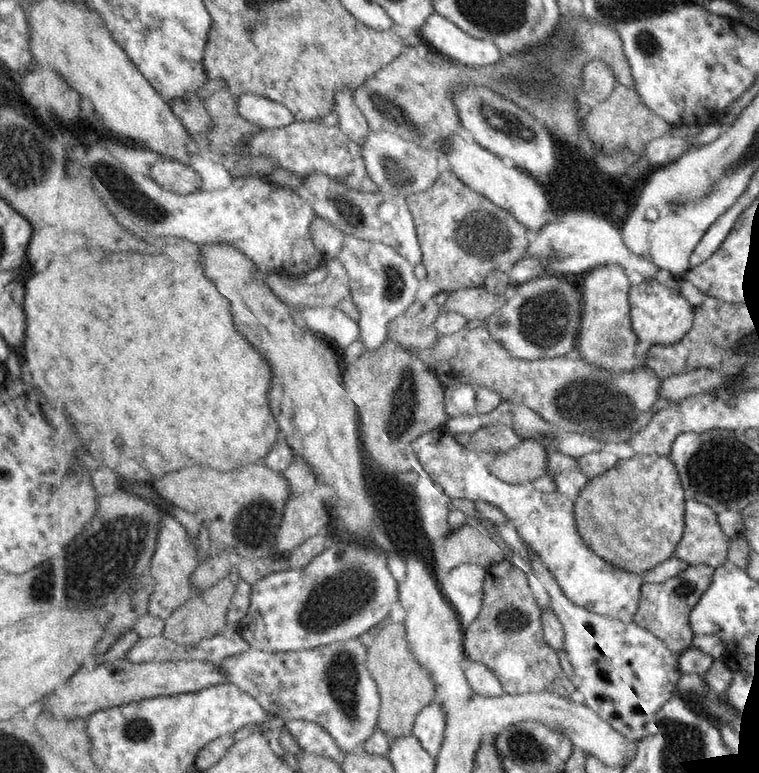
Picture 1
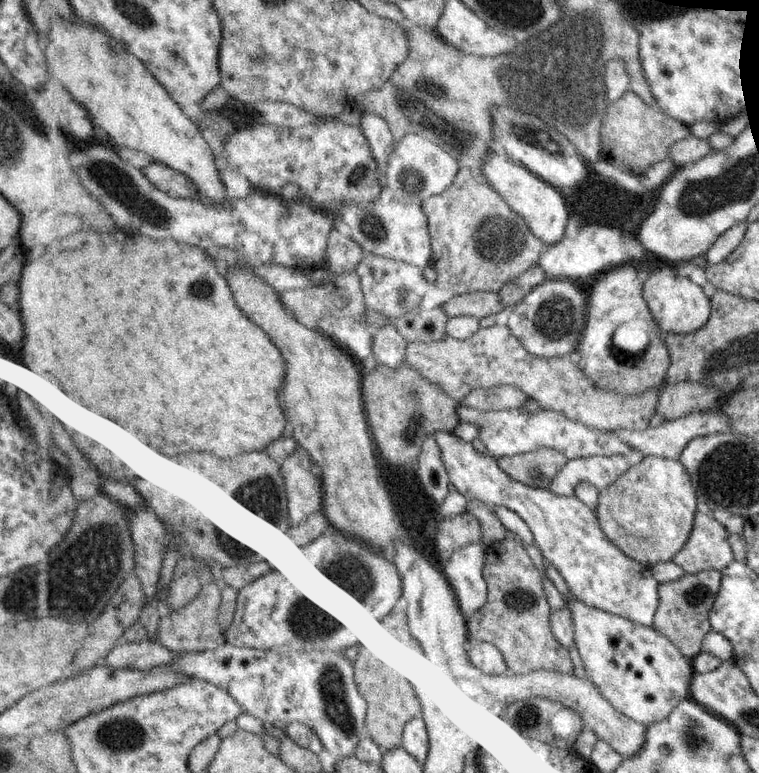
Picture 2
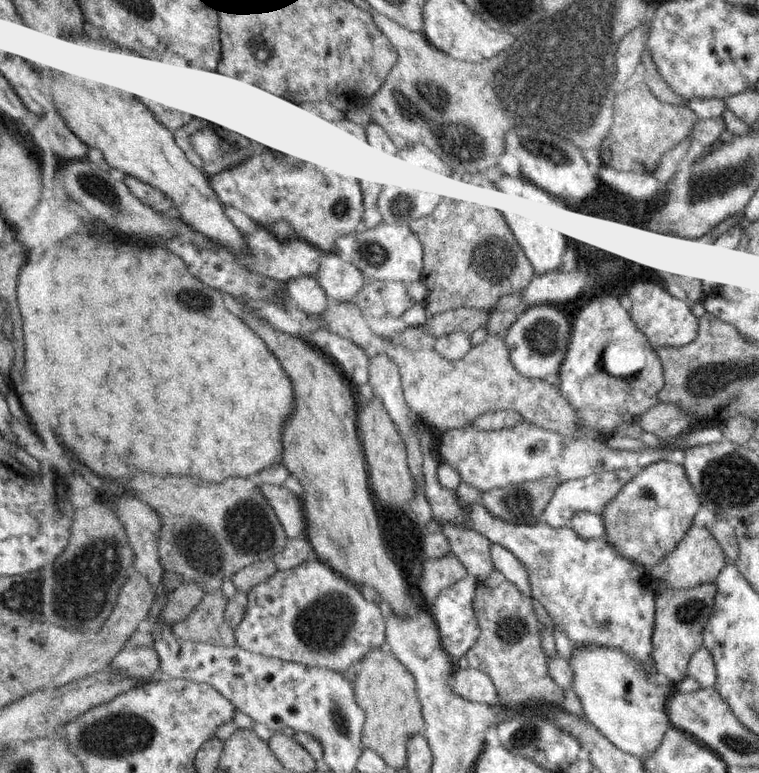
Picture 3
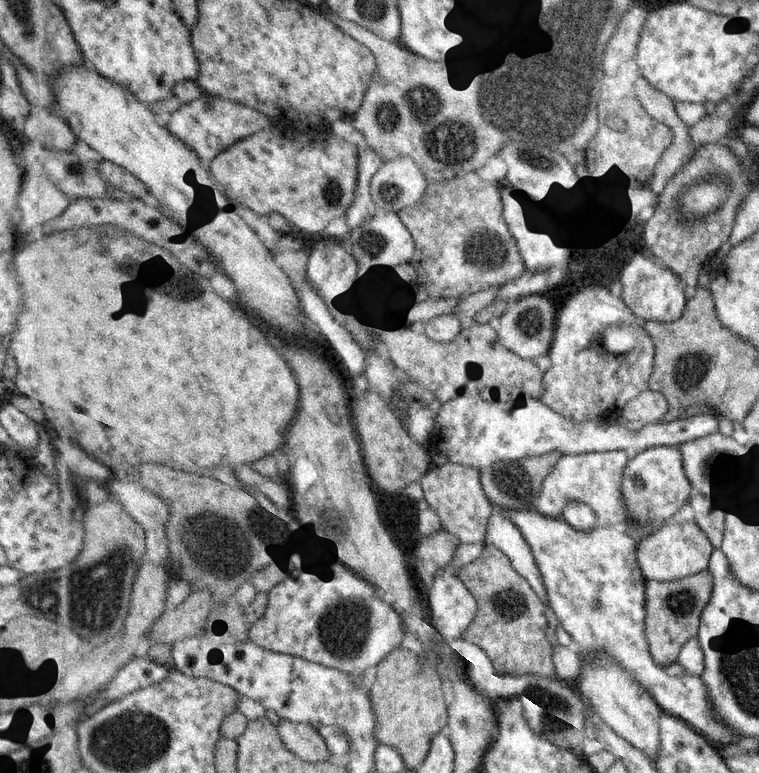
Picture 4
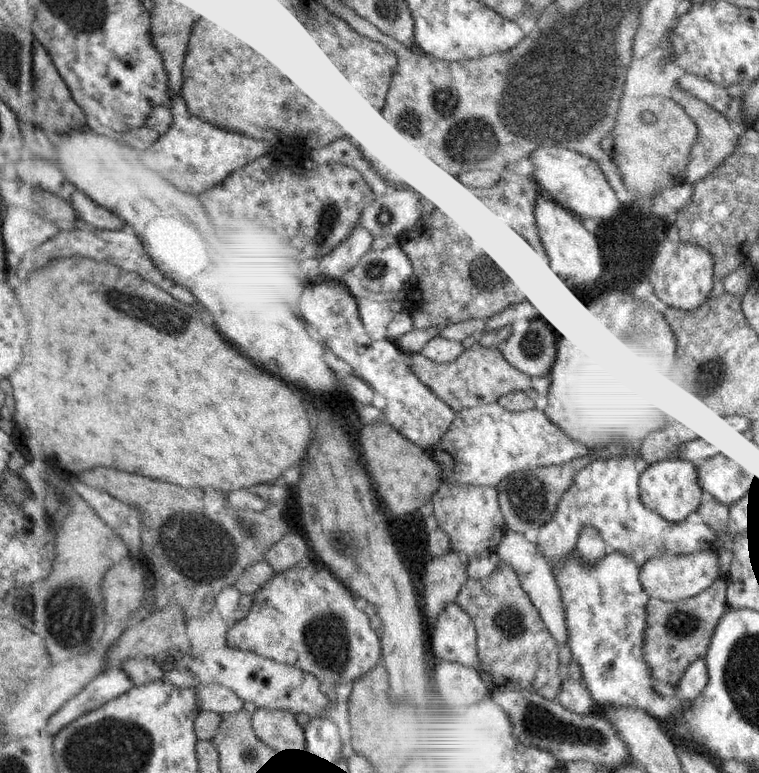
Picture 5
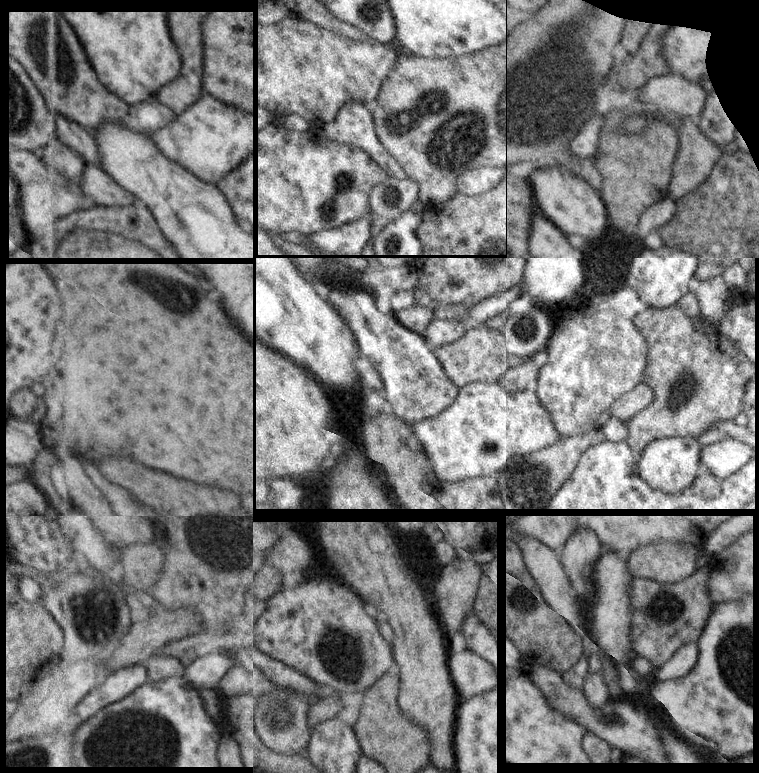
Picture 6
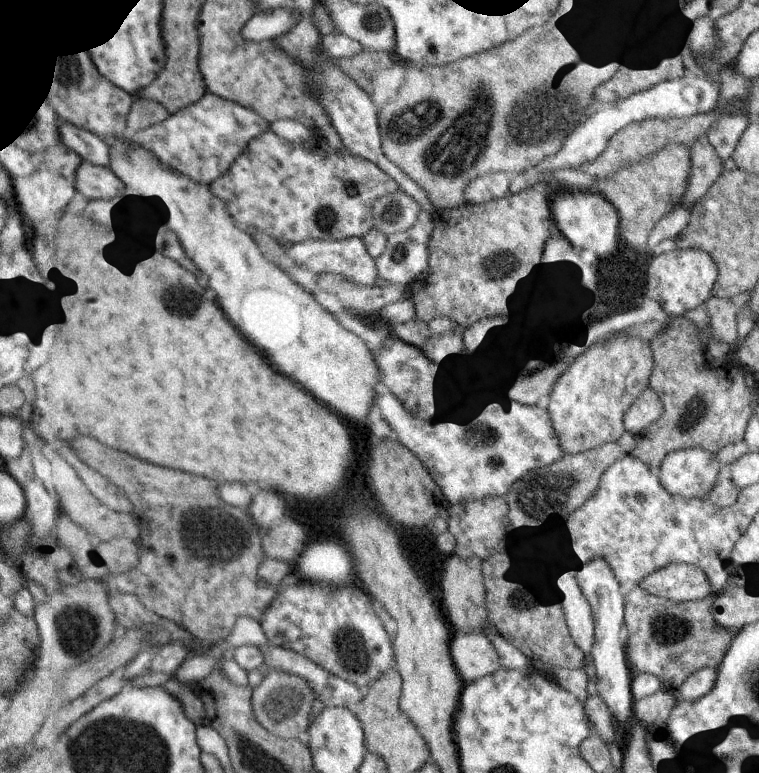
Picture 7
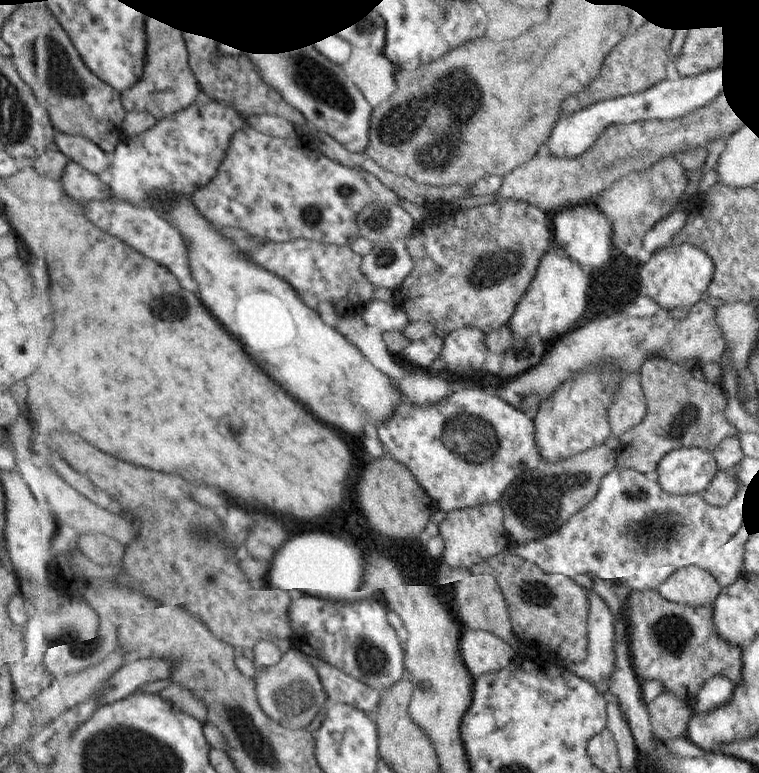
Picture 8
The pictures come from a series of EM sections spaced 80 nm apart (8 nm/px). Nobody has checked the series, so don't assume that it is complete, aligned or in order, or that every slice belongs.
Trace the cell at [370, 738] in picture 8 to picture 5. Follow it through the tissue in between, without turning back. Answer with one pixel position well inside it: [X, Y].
[323, 740]

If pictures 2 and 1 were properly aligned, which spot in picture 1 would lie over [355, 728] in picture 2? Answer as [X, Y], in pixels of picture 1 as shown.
[367, 729]

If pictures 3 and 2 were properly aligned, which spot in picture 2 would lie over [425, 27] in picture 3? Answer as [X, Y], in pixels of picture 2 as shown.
[432, 24]

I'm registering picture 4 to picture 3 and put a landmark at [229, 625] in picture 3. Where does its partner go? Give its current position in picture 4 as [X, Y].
[245, 622]

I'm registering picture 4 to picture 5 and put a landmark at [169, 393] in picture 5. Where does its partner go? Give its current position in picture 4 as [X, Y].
[172, 367]

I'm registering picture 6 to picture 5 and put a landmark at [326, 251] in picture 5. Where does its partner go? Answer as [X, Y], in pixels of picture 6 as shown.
[339, 222]

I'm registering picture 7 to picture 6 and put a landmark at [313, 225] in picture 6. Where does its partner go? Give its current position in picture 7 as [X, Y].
[317, 234]

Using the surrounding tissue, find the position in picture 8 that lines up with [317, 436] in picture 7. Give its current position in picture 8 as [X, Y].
[307, 437]

